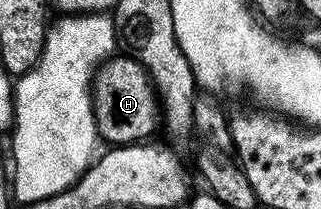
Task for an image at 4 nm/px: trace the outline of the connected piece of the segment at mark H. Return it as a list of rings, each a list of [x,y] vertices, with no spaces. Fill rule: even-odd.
[[[124,53],[114,54],[97,68],[91,84],[93,96],[93,120],[97,123],[97,134],[102,140],[106,139],[109,145],[128,145],[148,140],[148,135],[159,127],[159,100],[157,92],[153,89],[153,80],[148,71],[139,61],[130,59]]]

